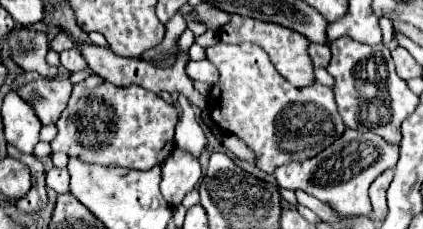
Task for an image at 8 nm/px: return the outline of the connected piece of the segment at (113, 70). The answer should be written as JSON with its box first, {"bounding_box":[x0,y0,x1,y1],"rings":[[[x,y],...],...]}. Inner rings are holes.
{"bounding_box":[80,45,206,109],"rings":[[[82,45],[80,51],[82,51],[88,67],[90,67],[96,75],[100,75],[102,79],[110,81],[110,83],[116,85],[116,87],[126,87],[126,85],[132,85],[132,83],[134,83],[134,85],[144,87],[146,91],[156,93],[156,95],[162,93],[162,91],[180,93],[180,95],[188,97],[188,101],[190,101],[192,105],[196,105],[196,107],[200,107],[200,109],[206,109],[206,97],[202,97],[202,95],[194,89],[192,81],[190,81],[190,79],[186,77],[186,73],[184,73],[186,63],[190,61],[188,51],[178,53],[178,55],[176,55],[176,63],[174,63],[172,67],[168,67],[168,69],[160,69],[160,67],[156,67],[156,65],[150,65],[150,63],[142,61],[142,59],[128,59],[128,57],[124,59],[124,57],[118,57],[118,55],[114,55],[110,49],[98,47],[98,45]]]}

